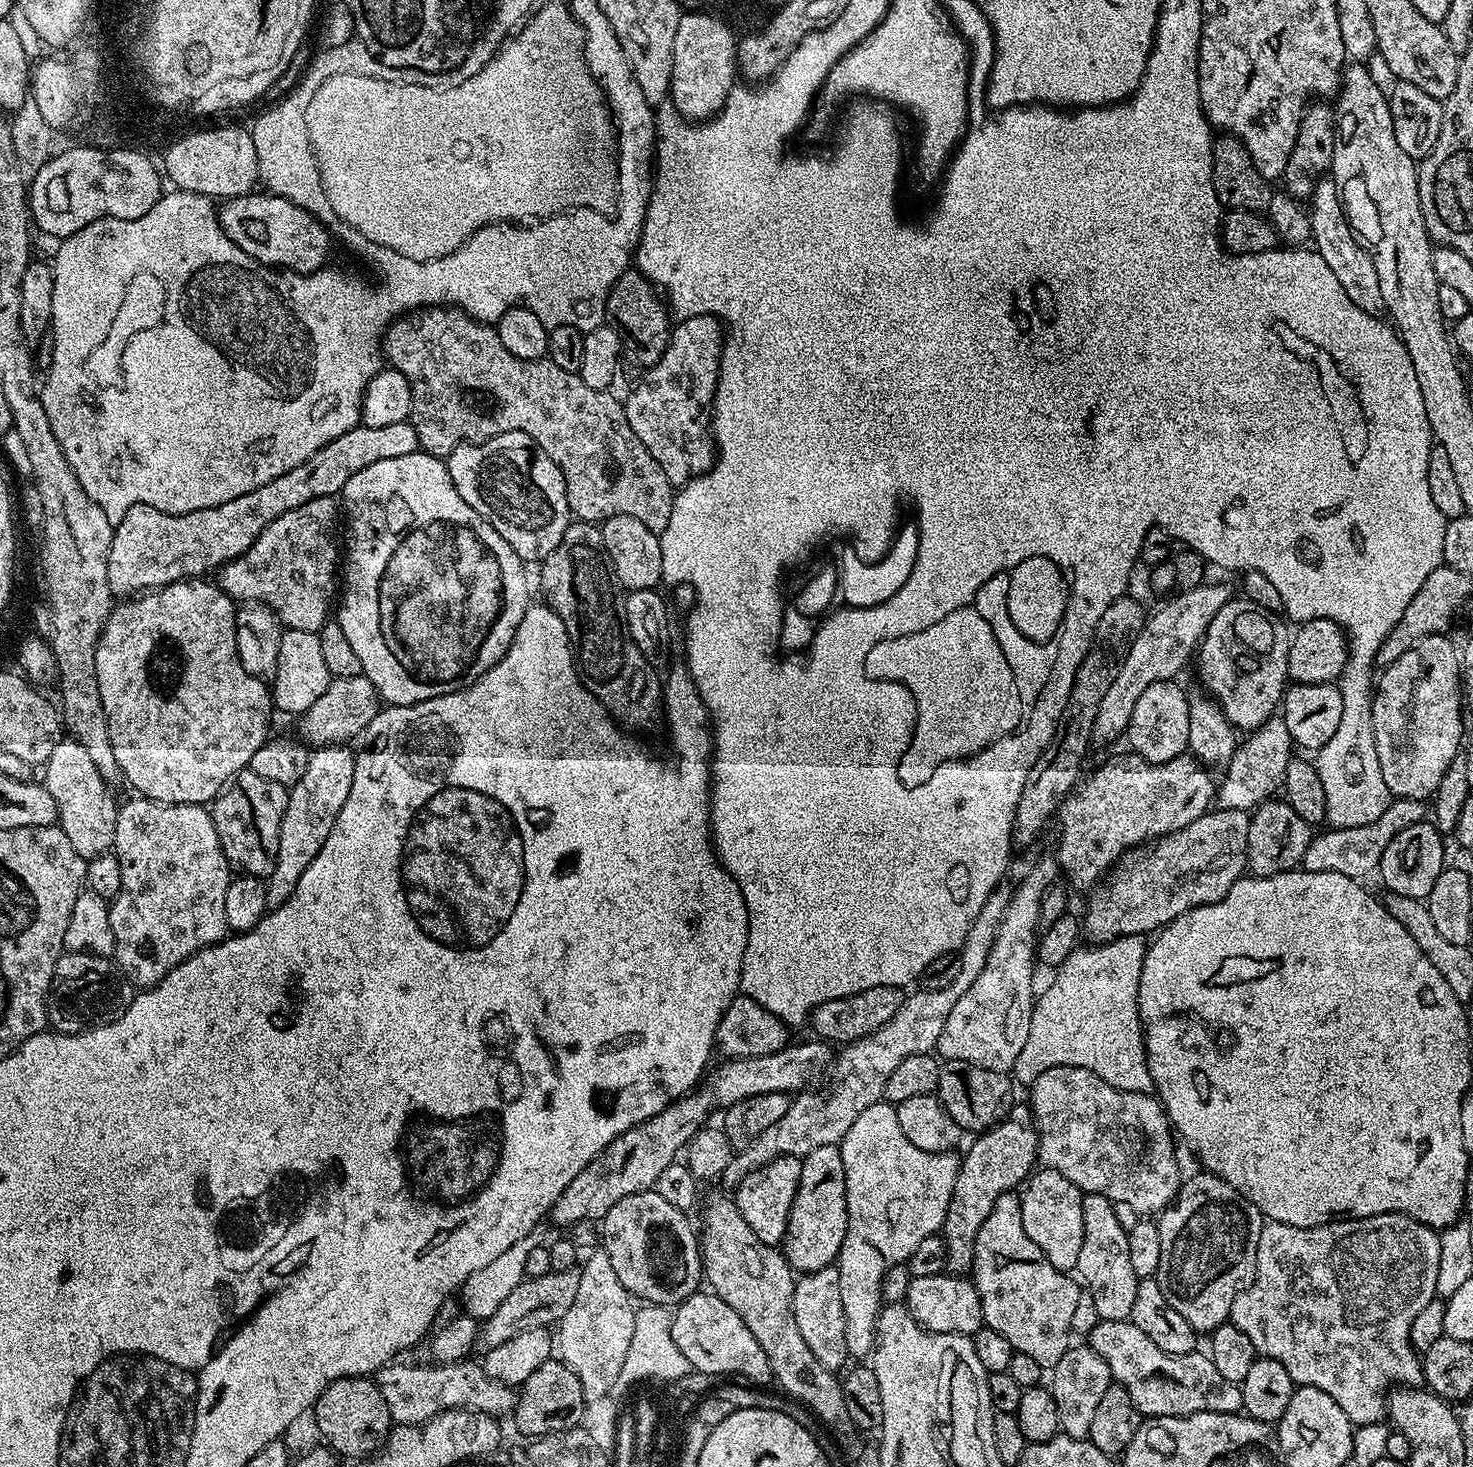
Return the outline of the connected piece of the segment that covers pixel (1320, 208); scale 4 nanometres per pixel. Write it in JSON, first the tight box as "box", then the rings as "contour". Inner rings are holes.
{"box":[1310,178,1385,314],"contour":[[[1331,178],[1317,179],[1316,188],[1310,197],[1311,204],[1312,242],[1316,251],[1325,259],[1330,270],[1334,270],[1342,290],[1346,290],[1346,294],[1356,306],[1373,314],[1383,313],[1385,306],[1382,289],[1378,286],[1378,270],[1374,270],[1370,254],[1362,247],[1350,226],[1344,204],[1340,201],[1336,181]]]}

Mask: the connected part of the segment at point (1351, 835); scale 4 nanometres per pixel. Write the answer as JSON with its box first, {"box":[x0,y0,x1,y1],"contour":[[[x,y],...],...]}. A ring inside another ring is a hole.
{"box":[1302,799,1426,880],"contour":[[[1393,799],[1382,810],[1382,818],[1374,818],[1366,826],[1350,826],[1349,828],[1329,827],[1328,832],[1317,831],[1313,835],[1310,846],[1302,861],[1305,872],[1333,872],[1346,874],[1351,880],[1360,880],[1377,871],[1382,862],[1382,856],[1390,842],[1406,830],[1407,827],[1421,823],[1426,816],[1426,804],[1422,800]]]}

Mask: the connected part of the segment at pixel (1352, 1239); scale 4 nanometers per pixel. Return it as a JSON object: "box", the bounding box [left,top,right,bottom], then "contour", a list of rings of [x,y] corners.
{"box":[1230,1212,1440,1426],"contour":[[[1401,1212],[1374,1214],[1370,1218],[1345,1220],[1337,1218],[1329,1224],[1319,1224],[1313,1228],[1290,1226],[1277,1220],[1265,1223],[1262,1234],[1258,1234],[1258,1254],[1256,1255],[1256,1273],[1254,1282],[1244,1292],[1238,1294],[1232,1303],[1230,1322],[1254,1342],[1257,1353],[1261,1357],[1282,1362],[1286,1374],[1290,1374],[1293,1385],[1305,1388],[1314,1386],[1318,1390],[1330,1394],[1338,1406],[1342,1406],[1342,1414],[1350,1418],[1354,1426],[1361,1424],[1378,1424],[1385,1419],[1388,1406],[1388,1394],[1397,1386],[1420,1386],[1424,1384],[1424,1366],[1421,1353],[1411,1344],[1410,1326],[1422,1308],[1437,1299],[1436,1283],[1438,1282],[1438,1258],[1440,1257],[1440,1232]]]}

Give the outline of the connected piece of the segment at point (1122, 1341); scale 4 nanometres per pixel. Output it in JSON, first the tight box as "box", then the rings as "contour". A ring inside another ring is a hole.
{"box":[1086,1319,1243,1417],"contour":[[[1101,1319],[1094,1326],[1094,1330],[1088,1332],[1086,1344],[1094,1350],[1094,1354],[1098,1354],[1098,1358],[1102,1358],[1102,1362],[1106,1362],[1113,1381],[1124,1387],[1126,1394],[1130,1396],[1130,1402],[1134,1402],[1141,1417],[1189,1416],[1199,1412],[1230,1414],[1243,1409],[1241,1385],[1230,1382],[1230,1378],[1222,1378],[1211,1356],[1200,1350],[1188,1352],[1185,1356],[1166,1354],[1166,1350],[1158,1350],[1158,1346],[1154,1346],[1154,1342],[1150,1342],[1150,1338],[1146,1338],[1146,1334],[1142,1334],[1142,1330],[1138,1330],[1138,1326],[1134,1326],[1131,1319],[1122,1321]]]}

